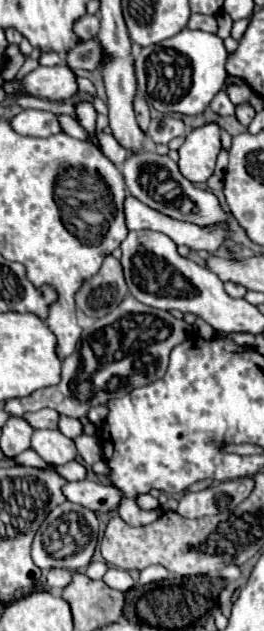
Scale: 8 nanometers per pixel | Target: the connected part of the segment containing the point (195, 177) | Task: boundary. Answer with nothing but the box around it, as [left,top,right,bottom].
[179,124,221,184]

